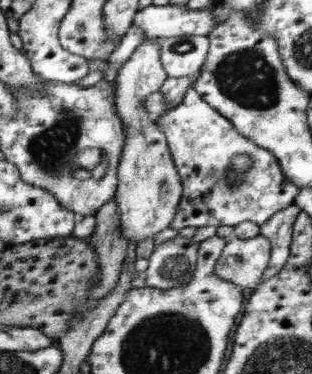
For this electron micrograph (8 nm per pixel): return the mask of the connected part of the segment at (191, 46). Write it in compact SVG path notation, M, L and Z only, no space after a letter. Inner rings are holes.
M181 35L159 39L161 64L167 77L197 77L207 59L210 41L207 35Z

